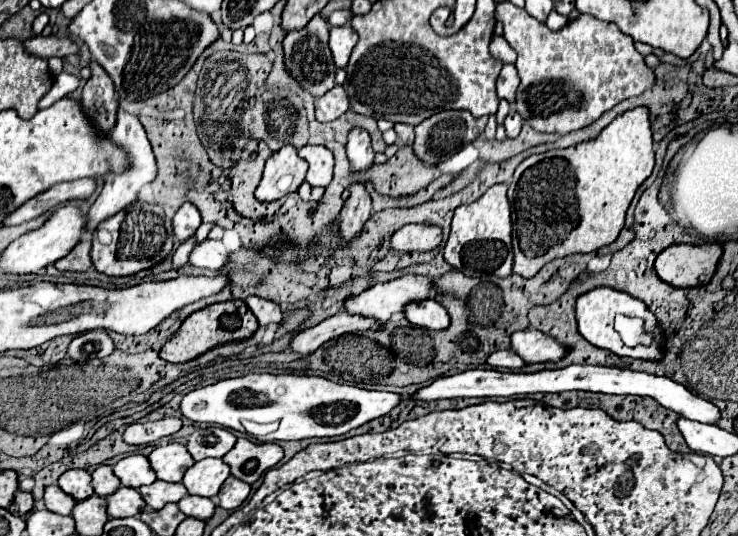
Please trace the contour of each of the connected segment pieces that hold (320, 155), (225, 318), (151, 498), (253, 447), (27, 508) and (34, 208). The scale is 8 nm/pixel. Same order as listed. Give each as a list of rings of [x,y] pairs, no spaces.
[[[306,145],[298,151],[298,155],[310,165],[306,173],[306,183],[310,183],[312,187],[328,187],[334,167],[334,157],[330,155],[330,151],[322,145]]]
[[[224,301],[224,303],[216,303],[216,305],[210,305],[202,311],[192,313],[182,323],[176,337],[162,347],[160,357],[164,361],[170,361],[170,363],[186,363],[186,361],[192,361],[192,359],[204,355],[206,351],[214,349],[216,345],[224,345],[224,343],[232,343],[232,341],[244,341],[244,339],[252,337],[258,329],[258,323],[256,323],[254,315],[252,315],[252,321],[250,321],[250,315],[248,315],[248,319],[244,319],[248,323],[242,323],[242,317],[238,315],[240,305],[242,305],[240,301]]]
[[[154,481],[152,485],[140,487],[138,491],[146,501],[146,505],[154,511],[162,509],[166,503],[178,503],[182,495],[186,495],[186,489],[182,487],[182,483],[162,483],[162,481]]]
[[[240,437],[232,451],[222,457],[222,461],[230,467],[230,475],[236,479],[242,479],[244,483],[252,485],[258,481],[268,469],[280,463],[282,459],[282,447],[276,443],[250,443],[250,439]]]
[[[16,491],[16,497],[12,501],[12,505],[8,507],[10,513],[18,515],[18,517],[24,517],[26,513],[30,513],[34,509],[34,497],[30,493],[24,493],[24,491]]]
[[[76,179],[76,181],[70,181],[70,183],[60,183],[60,185],[54,185],[50,187],[48,191],[40,193],[38,197],[32,197],[26,201],[26,205],[20,205],[14,213],[10,213],[2,225],[8,227],[8,225],[20,225],[20,223],[26,223],[54,207],[58,207],[60,203],[66,203],[66,201],[72,201],[72,199],[78,199],[78,197],[88,197],[92,195],[96,183],[92,179]]]

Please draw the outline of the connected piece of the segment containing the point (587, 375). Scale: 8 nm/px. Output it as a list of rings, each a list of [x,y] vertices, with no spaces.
[[[570,365],[564,369],[546,369],[540,373],[518,373],[518,371],[494,371],[494,369],[472,369],[452,377],[440,377],[432,381],[428,387],[420,389],[414,399],[420,401],[436,401],[436,399],[458,399],[458,397],[516,397],[530,393],[564,393],[564,391],[590,391],[590,393],[606,393],[606,395],[638,395],[652,397],[662,407],[700,423],[716,423],[720,419],[720,411],[710,401],[690,393],[684,385],[650,373],[638,373],[632,369],[618,367],[600,367],[600,365]]]

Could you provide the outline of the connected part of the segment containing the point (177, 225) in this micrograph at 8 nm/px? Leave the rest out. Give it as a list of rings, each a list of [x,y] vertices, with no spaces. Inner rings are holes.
[[[184,203],[178,211],[176,211],[176,215],[174,215],[174,235],[178,237],[178,241],[182,243],[182,241],[186,241],[186,239],[190,239],[194,233],[196,233],[196,229],[200,227],[200,213],[198,213],[198,209],[192,205],[192,203]]]

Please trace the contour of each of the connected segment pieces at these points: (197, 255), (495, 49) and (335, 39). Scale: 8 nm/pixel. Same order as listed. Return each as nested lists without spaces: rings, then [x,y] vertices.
[[[204,241],[198,243],[190,255],[190,263],[202,269],[212,269],[212,271],[224,271],[226,261],[230,257],[230,251],[224,247],[222,241]]]
[[[492,37],[490,41],[490,53],[500,59],[502,63],[514,63],[516,61],[516,53],[514,49],[506,43],[504,37]]]
[[[350,25],[330,29],[330,49],[338,69],[344,69],[348,65],[350,53],[356,43],[358,43],[358,33]]]

